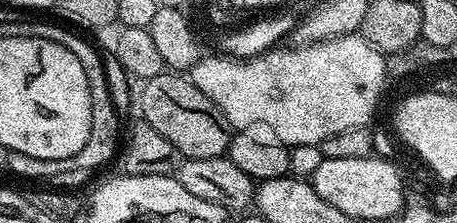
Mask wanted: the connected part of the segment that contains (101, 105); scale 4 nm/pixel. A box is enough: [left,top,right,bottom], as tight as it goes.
[30,22,122,187]

